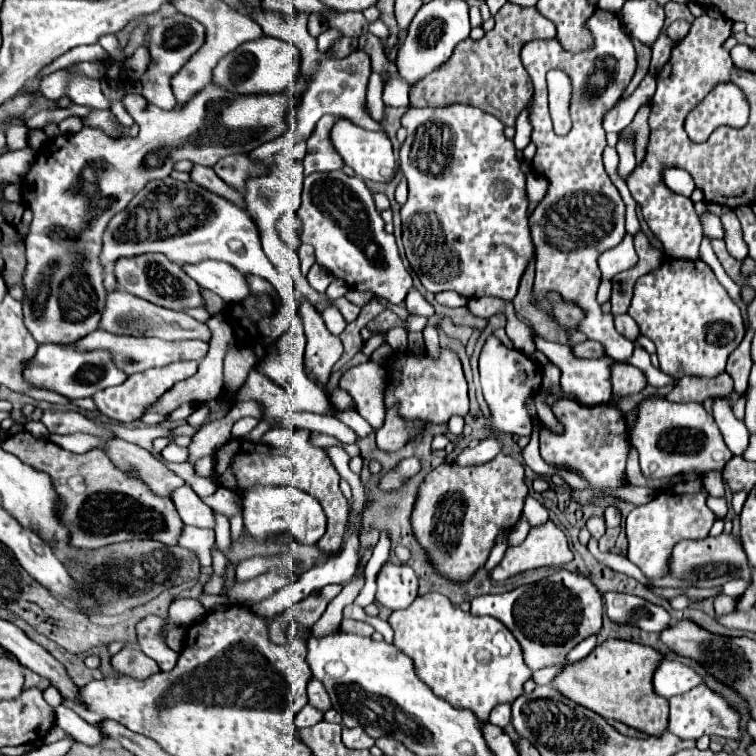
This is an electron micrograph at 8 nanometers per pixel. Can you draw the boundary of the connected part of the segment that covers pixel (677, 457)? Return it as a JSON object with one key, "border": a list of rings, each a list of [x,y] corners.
{"border":[[[648,399],[640,403],[640,413],[636,419],[634,429],[630,431],[630,443],[640,453],[640,467],[646,479],[664,479],[682,475],[686,471],[698,471],[706,473],[710,469],[722,469],[728,459],[732,459],[730,449],[722,441],[722,433],[714,421],[714,417],[698,403],[670,403],[666,399]]]}

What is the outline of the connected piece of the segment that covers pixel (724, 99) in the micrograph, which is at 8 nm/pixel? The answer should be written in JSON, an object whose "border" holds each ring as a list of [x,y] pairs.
{"border":[[[718,83],[686,117],[684,127],[692,141],[702,143],[710,133],[722,125],[744,127],[748,123],[750,107],[744,91],[734,83]]]}

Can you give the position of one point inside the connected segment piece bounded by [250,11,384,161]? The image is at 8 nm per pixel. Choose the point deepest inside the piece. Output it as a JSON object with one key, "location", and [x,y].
{"location":[338,86]}

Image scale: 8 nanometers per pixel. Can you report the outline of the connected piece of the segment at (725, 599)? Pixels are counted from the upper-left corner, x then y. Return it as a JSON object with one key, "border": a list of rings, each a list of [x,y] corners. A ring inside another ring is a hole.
{"border":[[[718,595],[716,601],[714,601],[714,607],[716,607],[716,615],[724,615],[724,613],[730,613],[734,611],[736,607],[736,599],[738,597],[728,597],[728,595]]]}

